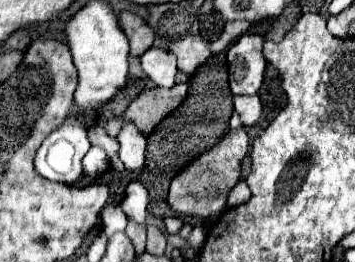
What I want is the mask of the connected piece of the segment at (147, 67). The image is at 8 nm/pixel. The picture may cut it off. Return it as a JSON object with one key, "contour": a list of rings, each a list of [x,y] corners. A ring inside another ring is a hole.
{"contour":[[[151,47],[143,57],[141,57],[143,71],[147,77],[157,85],[157,87],[173,87],[175,85],[175,75],[177,75],[177,65],[175,65],[175,55],[165,49]]]}

